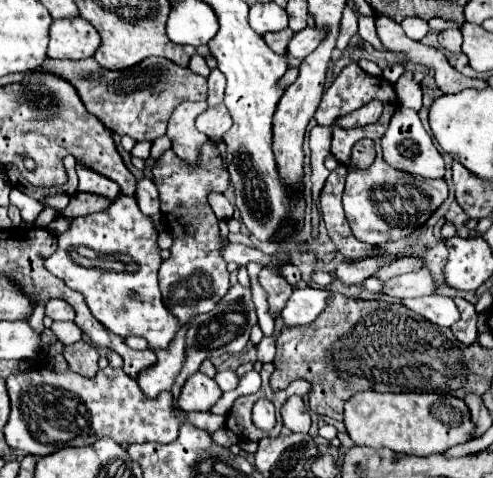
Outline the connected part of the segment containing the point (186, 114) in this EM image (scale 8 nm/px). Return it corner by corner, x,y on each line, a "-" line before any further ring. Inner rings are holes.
186,102
172,112
168,122
166,134
172,140
172,150
190,164
196,164
200,146
208,140
208,136
198,132
194,126
196,116
206,110
206,106
206,102

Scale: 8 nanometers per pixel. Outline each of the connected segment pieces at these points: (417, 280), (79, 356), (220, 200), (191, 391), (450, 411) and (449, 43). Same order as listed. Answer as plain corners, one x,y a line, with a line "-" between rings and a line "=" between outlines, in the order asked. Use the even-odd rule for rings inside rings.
418,270
418,272
408,272
396,278
390,278
384,282
384,288
380,294
390,296
394,300
402,298
418,298
418,296
428,296
434,292
434,280
428,274
428,270
=
76,342
64,348
64,358
68,362
68,368
80,376
92,378
98,372
98,352
90,342
=
210,194
208,200
210,200
210,206
212,206
212,210
214,210
214,214
216,214
218,220
228,220
228,218
232,218
234,206
226,200
224,194
=
196,372
190,376
190,380
186,380
178,404
184,412
208,412
220,400
220,396
222,390
218,388
216,380
=
354,394
344,406
344,428
356,446
390,448
414,456
444,452
474,438
474,422
466,402
438,394
=
450,28
450,30
440,32
438,42
440,42
440,46
442,46
444,50
450,50
450,52
454,52
454,54
460,54
460,52
462,52
462,50
460,50
460,46
462,46
462,34
460,34
458,28

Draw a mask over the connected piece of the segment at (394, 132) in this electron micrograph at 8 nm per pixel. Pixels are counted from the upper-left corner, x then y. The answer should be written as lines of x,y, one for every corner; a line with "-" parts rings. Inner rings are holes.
404,106
398,108
398,112
390,120
390,128
386,130
386,134
382,138
382,152
384,152
384,160
398,170
418,174
422,178
444,178
444,172
446,172
444,158
434,148
434,142
432,142
430,134
424,130
416,110
410,110

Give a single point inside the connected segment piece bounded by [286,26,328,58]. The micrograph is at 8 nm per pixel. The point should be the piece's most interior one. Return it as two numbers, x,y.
307,41

